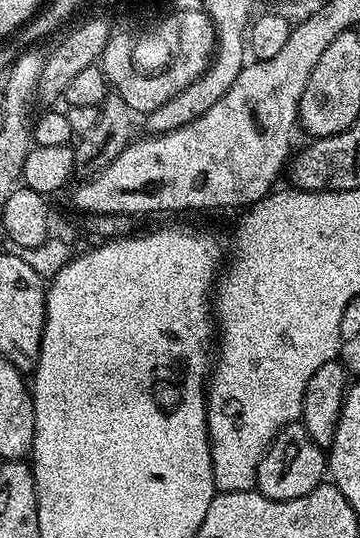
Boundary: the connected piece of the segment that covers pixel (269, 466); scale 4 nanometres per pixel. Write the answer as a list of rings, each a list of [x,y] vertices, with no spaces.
[[[297,420],[279,430],[272,445],[262,456],[256,473],[255,489],[270,500],[298,500],[298,496],[306,496],[322,485],[327,469],[325,451],[308,435],[303,421]]]

